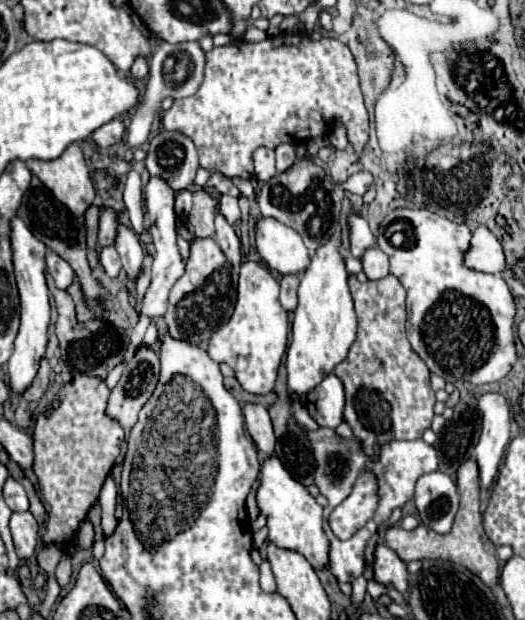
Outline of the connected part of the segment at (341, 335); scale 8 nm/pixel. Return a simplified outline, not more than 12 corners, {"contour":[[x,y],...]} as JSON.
{"contour":[[333,236],[299,286],[287,386],[305,396],[345,360],[357,318]]}

